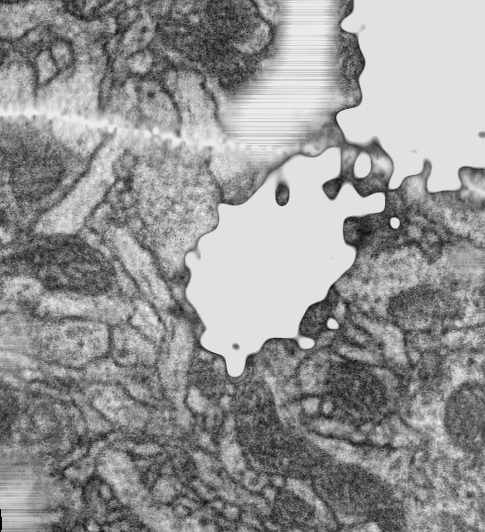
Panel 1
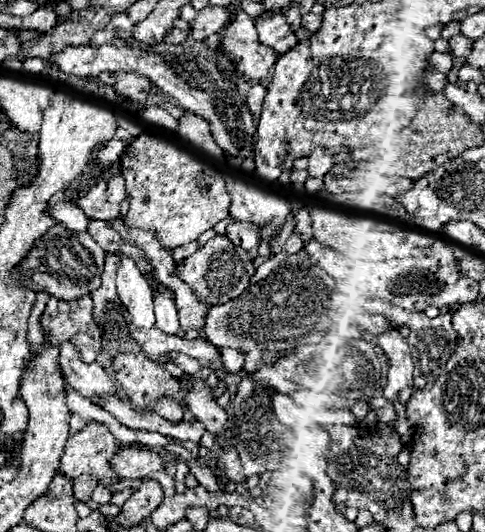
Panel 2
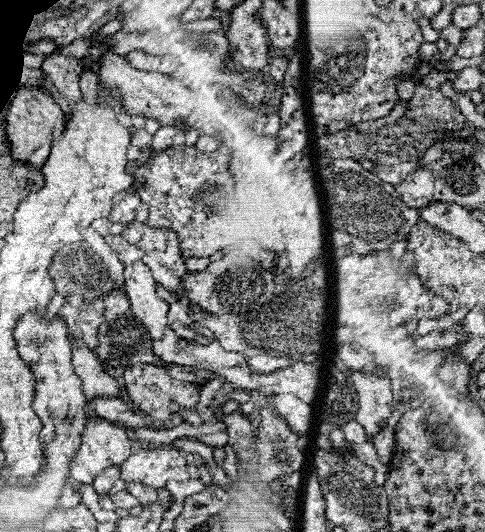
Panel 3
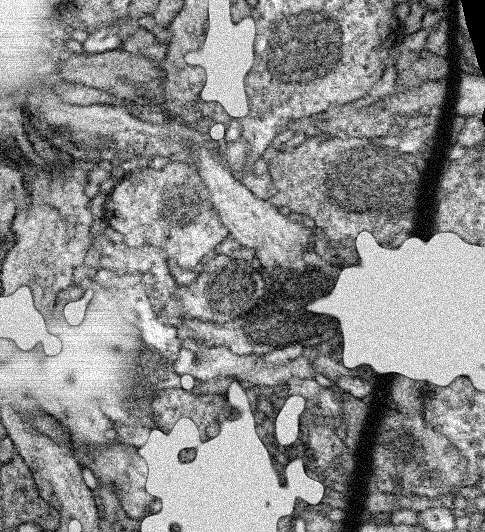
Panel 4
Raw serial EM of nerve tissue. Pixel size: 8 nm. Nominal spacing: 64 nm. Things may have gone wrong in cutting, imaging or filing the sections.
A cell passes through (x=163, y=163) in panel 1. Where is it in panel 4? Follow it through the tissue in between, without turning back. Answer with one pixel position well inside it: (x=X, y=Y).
(x=169, y=209)

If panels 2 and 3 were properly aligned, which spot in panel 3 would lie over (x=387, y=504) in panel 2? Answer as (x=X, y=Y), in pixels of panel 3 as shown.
(x=369, y=525)

